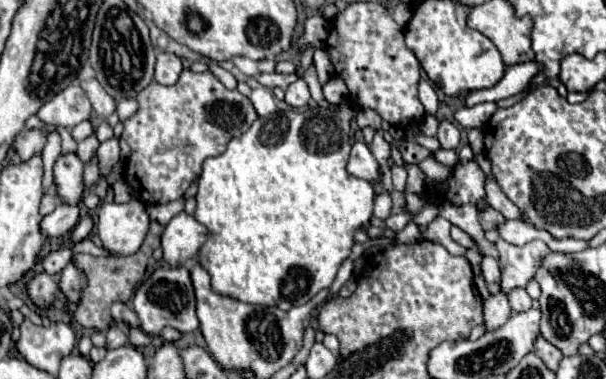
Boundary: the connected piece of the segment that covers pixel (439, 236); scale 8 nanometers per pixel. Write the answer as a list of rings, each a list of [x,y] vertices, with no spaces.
[[[435,218],[435,220],[427,226],[427,230],[423,232],[423,238],[425,238],[425,240],[429,240],[429,242],[443,244],[451,254],[465,254],[465,248],[451,240],[449,230],[451,230],[449,220],[445,220],[445,218]]]

